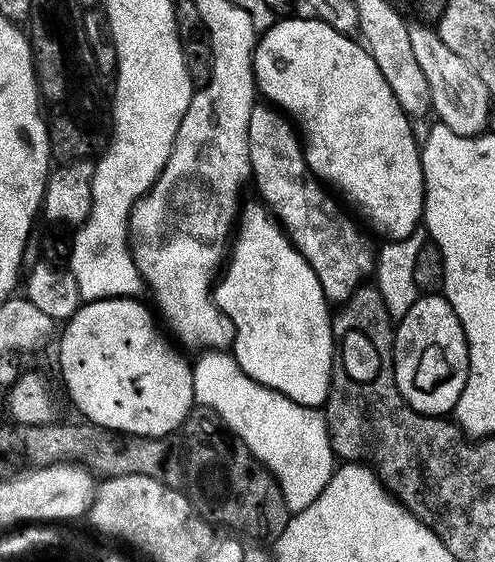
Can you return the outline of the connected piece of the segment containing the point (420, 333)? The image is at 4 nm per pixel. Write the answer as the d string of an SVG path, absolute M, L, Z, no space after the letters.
M419 296L394 330L394 382L403 399L429 417L453 414L468 379L469 362L464 327L445 296Z

